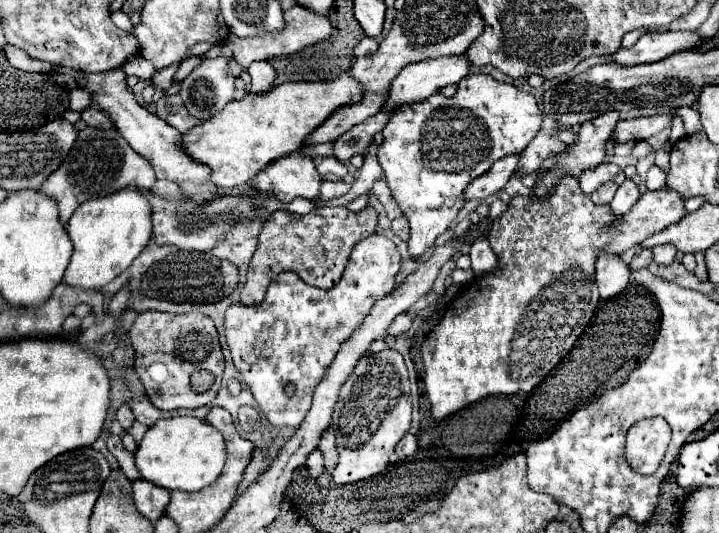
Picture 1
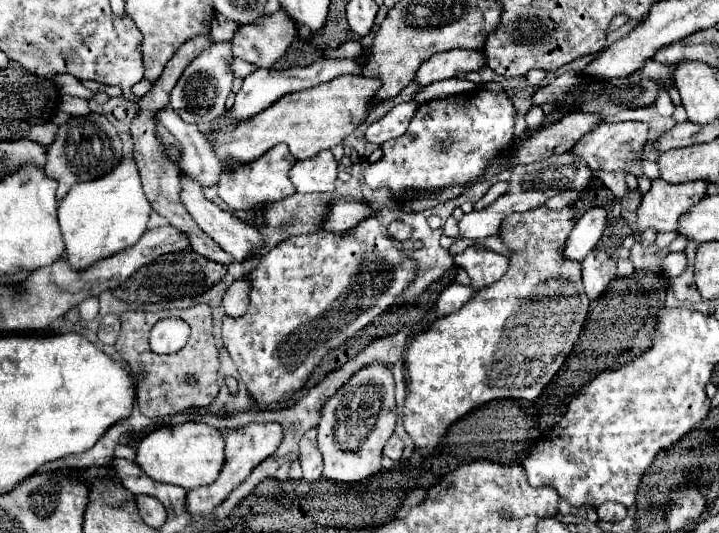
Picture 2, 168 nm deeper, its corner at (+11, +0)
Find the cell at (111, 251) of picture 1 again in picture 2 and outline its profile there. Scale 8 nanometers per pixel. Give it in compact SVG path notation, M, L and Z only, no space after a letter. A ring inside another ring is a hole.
M121 160L121 164L111 174L95 182L73 186L59 202L57 212L65 240L65 260L73 270L85 270L99 260L137 244L137 240L147 230L151 206L143 192L135 162Z

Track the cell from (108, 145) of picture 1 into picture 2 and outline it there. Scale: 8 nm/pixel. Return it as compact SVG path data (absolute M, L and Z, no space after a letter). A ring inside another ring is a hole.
M91 112L89 116L75 116L67 124L63 124L55 136L55 142L49 146L45 176L57 182L57 200L65 198L67 190L73 184L97 180L111 170L115 170L121 162L121 138L113 124L99 112Z

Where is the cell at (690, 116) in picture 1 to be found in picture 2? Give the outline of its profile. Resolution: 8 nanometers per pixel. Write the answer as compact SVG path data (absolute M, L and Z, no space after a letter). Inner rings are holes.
M666 91L661 92L661 96L657 98L655 106L657 106L661 116L671 116L673 110L675 110L675 106L673 106L673 102L671 102L671 98L669 98L669 94Z

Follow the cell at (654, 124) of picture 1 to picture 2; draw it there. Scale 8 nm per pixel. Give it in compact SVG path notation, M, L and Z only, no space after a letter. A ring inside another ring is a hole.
M601 122L597 130L591 130L589 134L581 136L579 142L573 146L573 152L579 154L593 170L621 170L631 172L635 176L641 176L643 170L639 168L639 150L647 142L647 124L643 122Z

